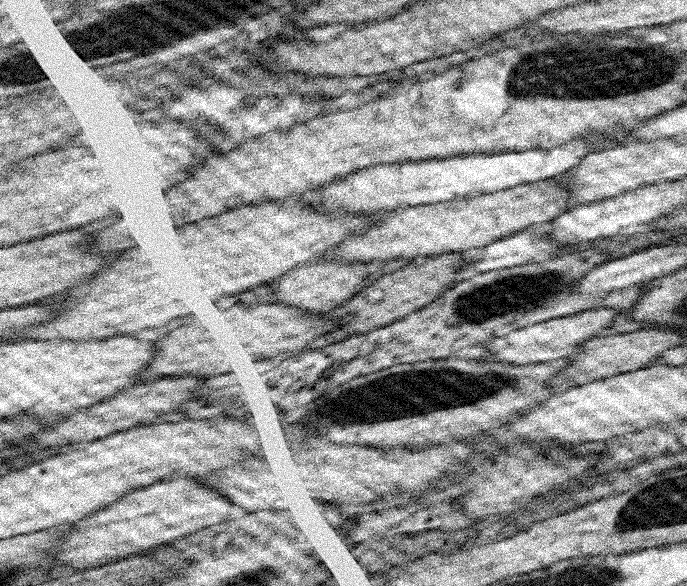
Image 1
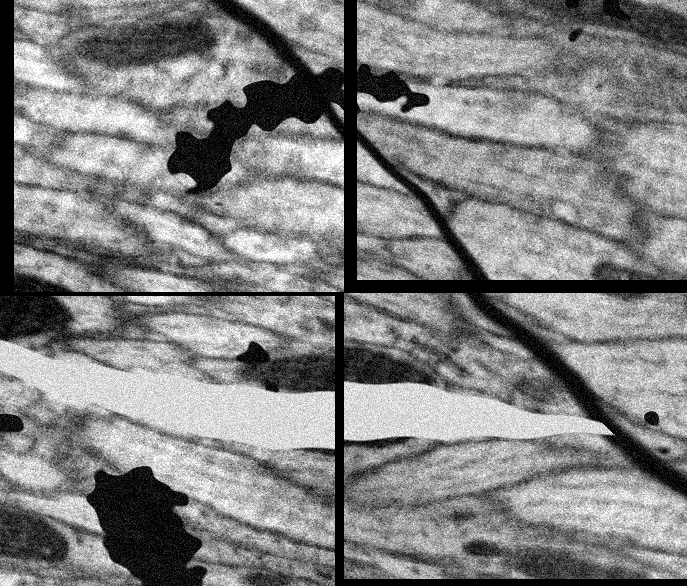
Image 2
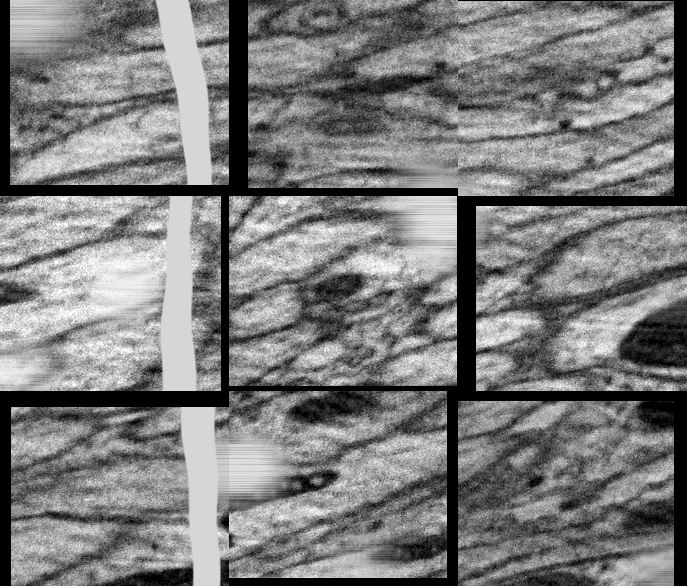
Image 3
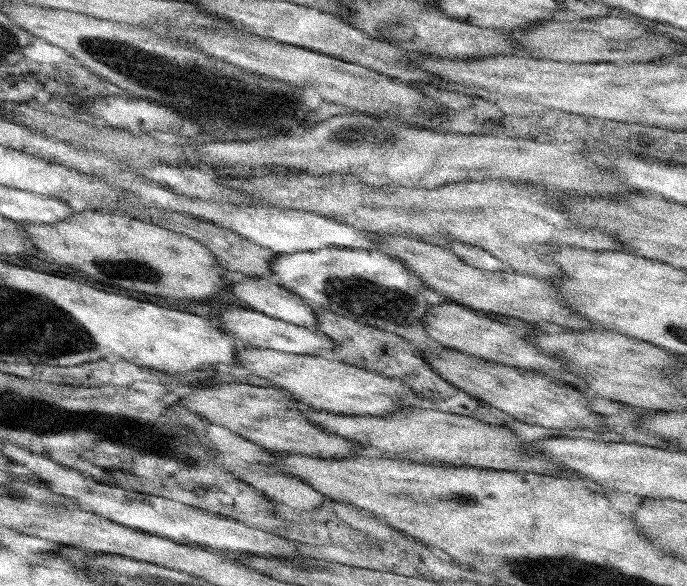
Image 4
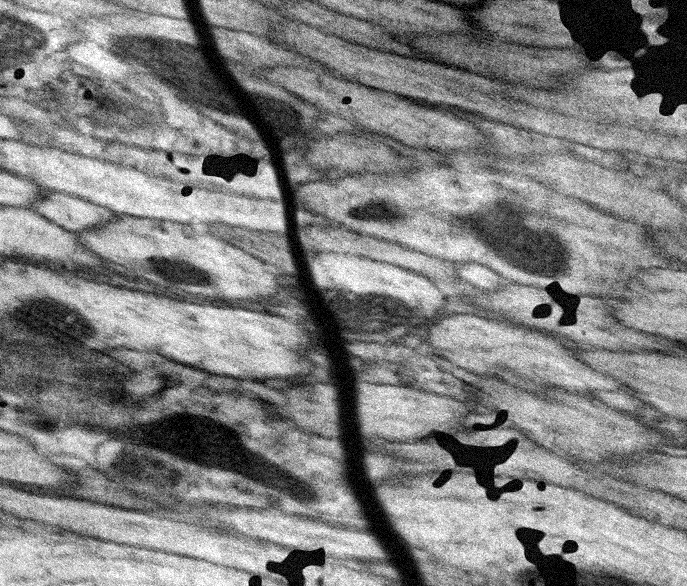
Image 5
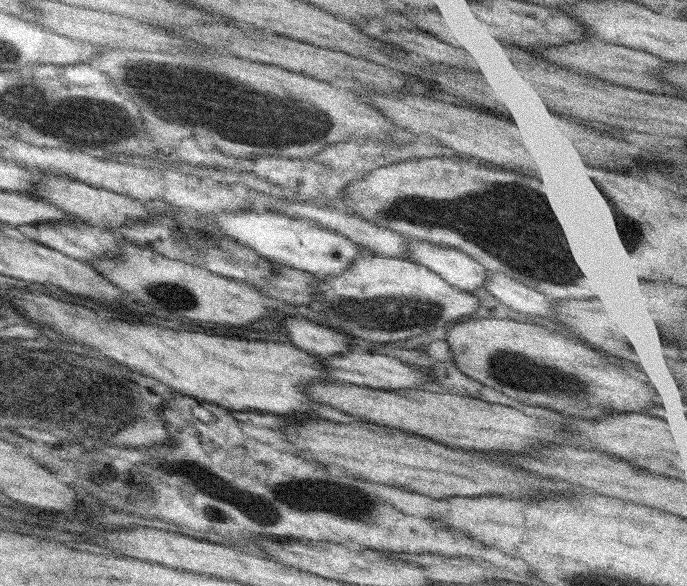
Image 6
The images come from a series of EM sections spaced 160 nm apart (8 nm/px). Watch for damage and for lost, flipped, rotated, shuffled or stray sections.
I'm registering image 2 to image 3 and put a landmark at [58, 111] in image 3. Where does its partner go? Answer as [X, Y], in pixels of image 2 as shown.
[636, 90]

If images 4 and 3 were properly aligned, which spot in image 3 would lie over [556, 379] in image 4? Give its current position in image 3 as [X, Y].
[109, 380]

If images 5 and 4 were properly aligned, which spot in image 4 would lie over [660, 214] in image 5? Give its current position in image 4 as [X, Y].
[673, 209]

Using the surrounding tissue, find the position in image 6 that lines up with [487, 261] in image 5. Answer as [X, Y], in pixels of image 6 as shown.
[492, 261]

